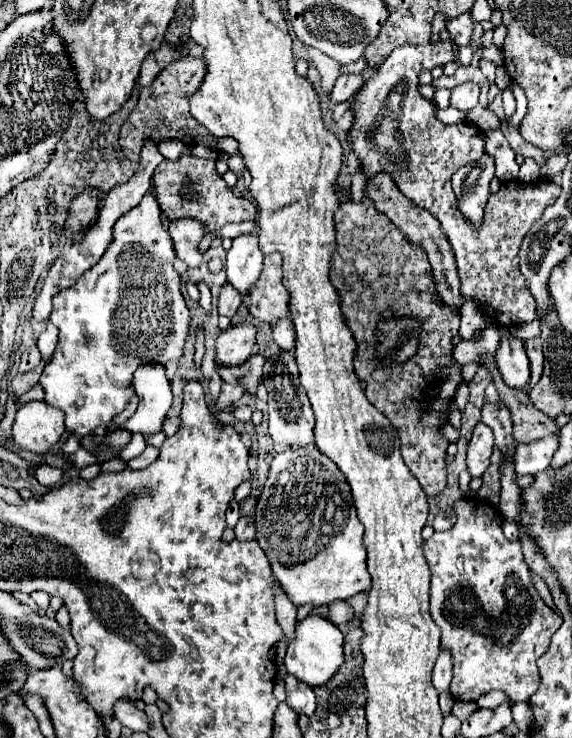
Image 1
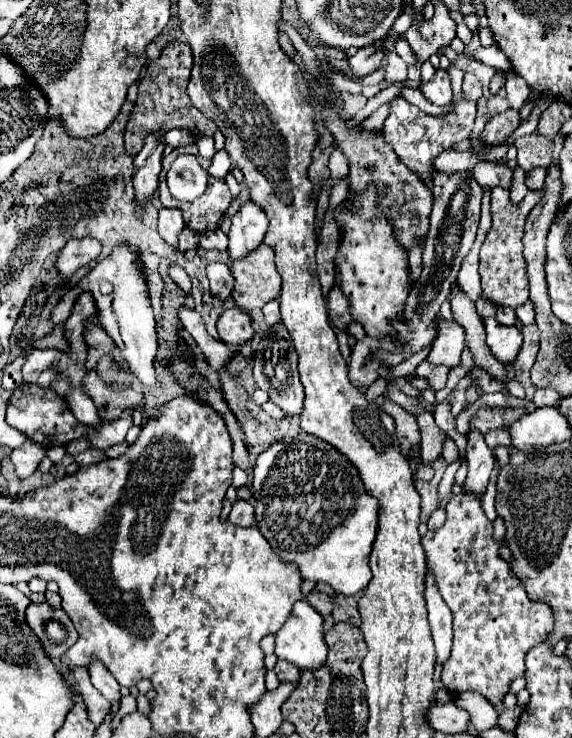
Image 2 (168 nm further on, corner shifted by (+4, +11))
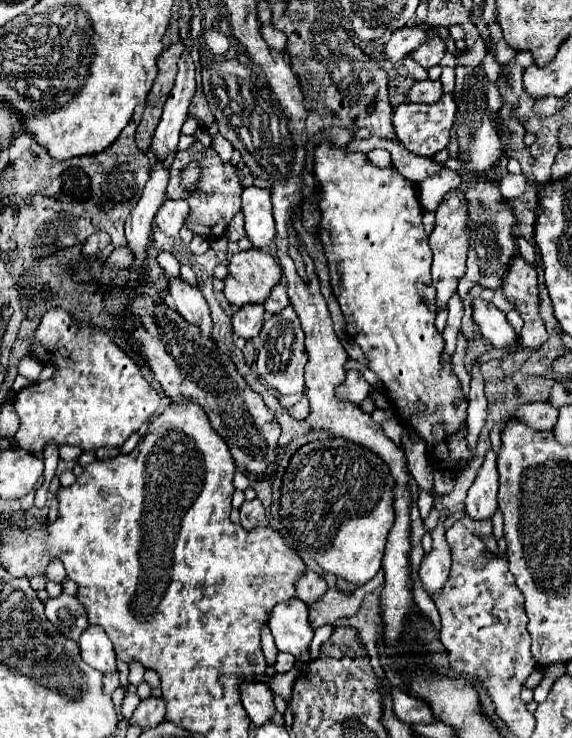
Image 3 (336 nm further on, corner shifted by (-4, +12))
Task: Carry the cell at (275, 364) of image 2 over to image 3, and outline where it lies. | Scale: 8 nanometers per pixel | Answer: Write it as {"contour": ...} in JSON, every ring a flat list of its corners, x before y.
{"contour":[[287,306,283,308,283,312,269,316,259,336,261,336,261,346,257,350,255,364,257,364,257,374,261,382,269,384,271,388,275,388,279,394,285,394,285,396,305,392,303,366,307,362,307,350,303,344,303,330,293,306]]}

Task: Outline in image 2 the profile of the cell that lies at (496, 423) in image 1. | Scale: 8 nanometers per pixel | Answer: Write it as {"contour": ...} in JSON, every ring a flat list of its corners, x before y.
{"contour":[[497,473,491,475,491,481,489,481,489,485,487,485,487,491,485,491,483,499,481,499,483,511,485,511,485,515,487,515,487,519,489,519,491,523,493,523,495,517,497,517,497,513,495,513,495,479,497,479]]}

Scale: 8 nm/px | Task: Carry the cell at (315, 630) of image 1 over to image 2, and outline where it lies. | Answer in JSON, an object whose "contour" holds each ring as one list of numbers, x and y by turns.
{"contour":[[297,601,283,627,275,633,275,655,299,669,317,669,327,657,323,617,307,603]]}

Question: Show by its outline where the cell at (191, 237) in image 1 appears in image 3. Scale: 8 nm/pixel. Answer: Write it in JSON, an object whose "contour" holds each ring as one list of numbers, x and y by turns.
{"contour":[[167,200,159,208,159,212,155,216,155,224,161,228,163,234,177,236,181,226,185,224,187,216,189,216,189,206,185,200]]}

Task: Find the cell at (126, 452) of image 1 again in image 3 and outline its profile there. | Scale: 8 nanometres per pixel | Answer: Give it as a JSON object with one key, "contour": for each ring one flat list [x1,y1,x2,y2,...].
{"contour":[[49,310,35,332,31,354,45,364,53,362,57,372,51,380,31,384,15,394,13,406,21,418,15,442,27,452,41,452,47,444,69,444,81,450,123,446,123,442,149,420,159,406,157,390,143,378,137,362,125,354,109,334,79,328,61,310]]}

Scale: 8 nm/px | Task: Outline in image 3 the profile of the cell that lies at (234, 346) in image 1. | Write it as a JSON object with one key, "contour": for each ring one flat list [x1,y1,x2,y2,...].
{"contour":[[245,304,233,314,233,334,239,338,251,340,259,336,263,328,263,306,261,304]]}

